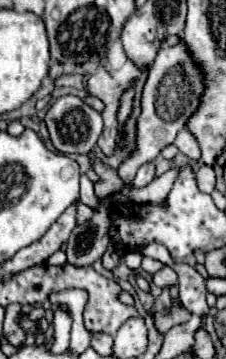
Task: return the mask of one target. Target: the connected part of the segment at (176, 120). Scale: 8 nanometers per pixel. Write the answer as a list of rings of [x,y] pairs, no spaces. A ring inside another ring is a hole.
[[[178,39],[176,45],[164,47],[158,51],[156,61],[148,73],[148,81],[142,93],[142,113],[138,117],[138,147],[136,151],[122,163],[118,175],[130,183],[140,165],[152,163],[164,147],[172,145],[176,135],[186,127],[188,117],[196,113],[200,107],[200,97],[204,95],[204,71],[196,65],[192,53],[184,45],[184,39]]]

